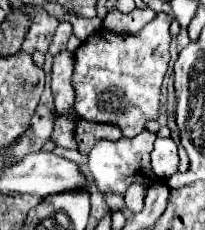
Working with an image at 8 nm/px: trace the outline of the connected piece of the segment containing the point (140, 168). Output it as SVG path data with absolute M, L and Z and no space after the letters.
M144 130L142 134L134 136L134 138L120 138L116 142L110 140L100 140L88 154L90 158L90 172L94 176L94 184L98 188L98 192L104 194L120 194L124 196L124 192L128 190L130 184L144 184L144 186L152 186L156 184L156 174L152 174L152 164L150 164L150 152L152 146L156 142L156 134Z

